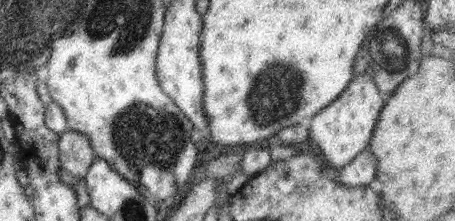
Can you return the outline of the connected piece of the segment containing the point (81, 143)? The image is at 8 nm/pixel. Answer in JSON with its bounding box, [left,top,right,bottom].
[58,129,96,179]

